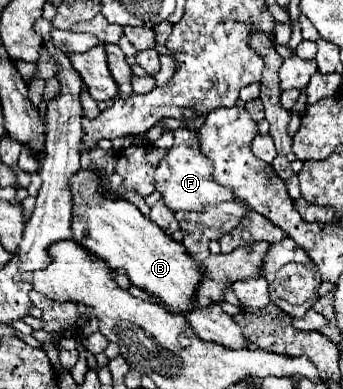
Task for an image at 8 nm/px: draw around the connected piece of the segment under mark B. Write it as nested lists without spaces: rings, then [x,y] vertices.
[[[80,170],[72,180],[72,234],[78,244],[88,248],[110,268],[122,268],[130,282],[152,298],[158,298],[172,314],[188,314],[196,304],[196,290],[202,282],[202,264],[194,260],[182,242],[164,234],[152,220],[126,200],[108,200],[100,188],[100,176],[88,170]]]

